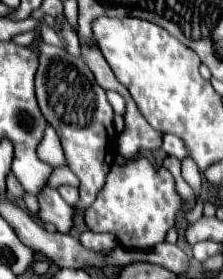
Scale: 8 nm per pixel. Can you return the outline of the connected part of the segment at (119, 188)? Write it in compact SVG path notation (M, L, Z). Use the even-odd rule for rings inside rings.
M135 157L125 159L123 165L113 163L95 203L85 211L85 225L95 233L115 235L117 243L129 251L149 251L165 241L183 207L185 201L175 189L173 175L164 166L153 167L145 157Z

